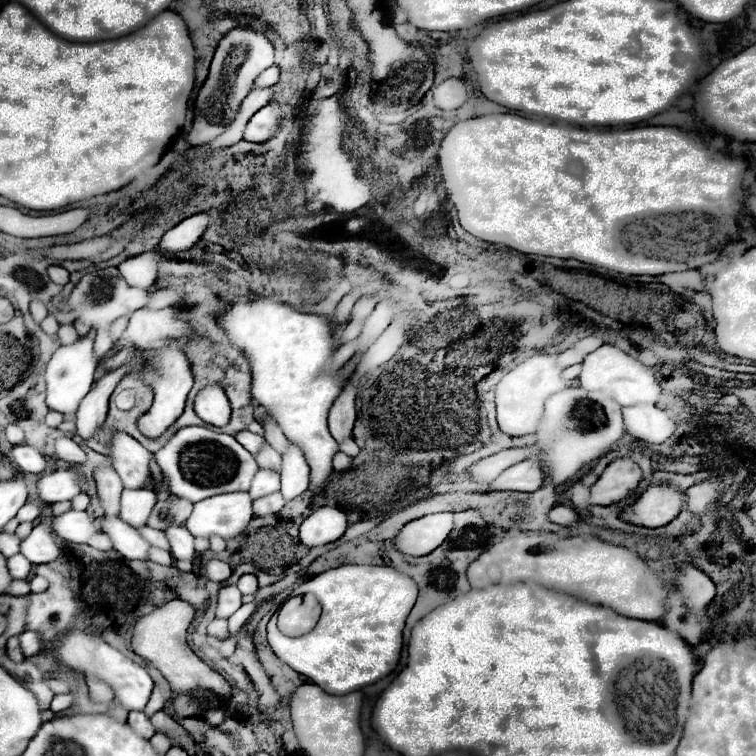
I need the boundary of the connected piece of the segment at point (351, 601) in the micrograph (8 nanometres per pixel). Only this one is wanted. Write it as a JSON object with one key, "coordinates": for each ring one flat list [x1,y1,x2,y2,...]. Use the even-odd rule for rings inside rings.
{"coordinates":[[341,565,293,589,293,595,313,593,323,605,317,627,303,637,287,637,277,629,277,617,267,625,273,653,293,671,319,685,329,695,345,695,387,677,399,663,403,627,417,599,417,585,393,567]]}

